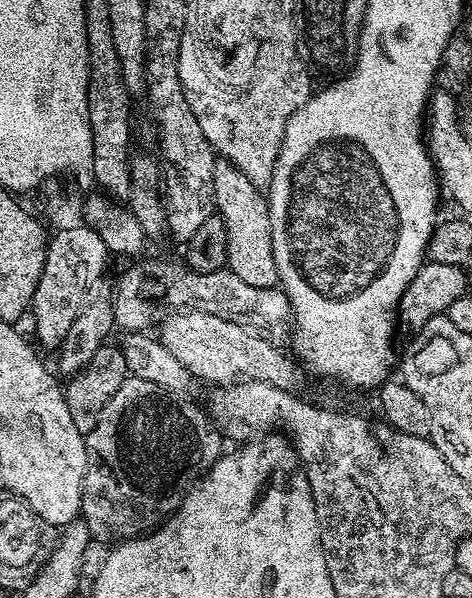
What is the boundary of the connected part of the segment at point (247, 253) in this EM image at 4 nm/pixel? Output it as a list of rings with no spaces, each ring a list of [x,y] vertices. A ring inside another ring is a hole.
[[[218,160],[214,163],[214,204],[216,214],[222,218],[226,229],[227,252],[225,265],[240,276],[240,280],[258,287],[273,287],[278,282],[276,260],[272,256],[272,222],[268,220],[268,204],[266,194],[249,178],[240,172],[238,166],[233,166],[228,160]]]

